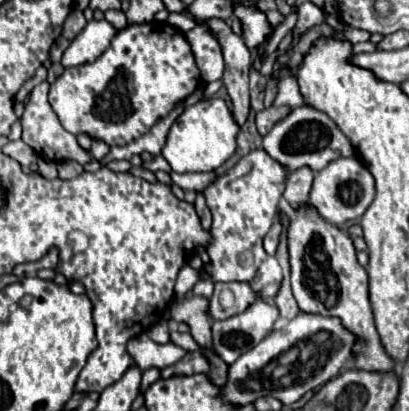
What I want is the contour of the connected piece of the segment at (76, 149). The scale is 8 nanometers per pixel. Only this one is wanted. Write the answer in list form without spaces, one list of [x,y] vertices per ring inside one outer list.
[[[41,82],[33,88],[27,104],[25,104],[25,112],[21,116],[21,124],[23,124],[23,140],[25,144],[29,144],[39,156],[53,156],[57,162],[61,160],[75,160],[79,164],[87,164],[91,160],[91,154],[85,152],[79,144],[77,138],[71,136],[69,132],[63,132],[63,126],[59,124],[59,118],[55,116],[53,108],[49,106],[47,100],[47,92],[49,92],[49,84]]]

